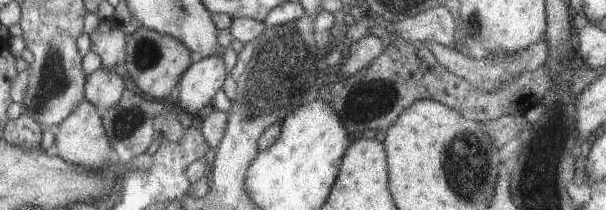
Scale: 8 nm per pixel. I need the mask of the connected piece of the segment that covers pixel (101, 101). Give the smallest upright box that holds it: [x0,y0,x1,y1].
[83,66,124,109]

